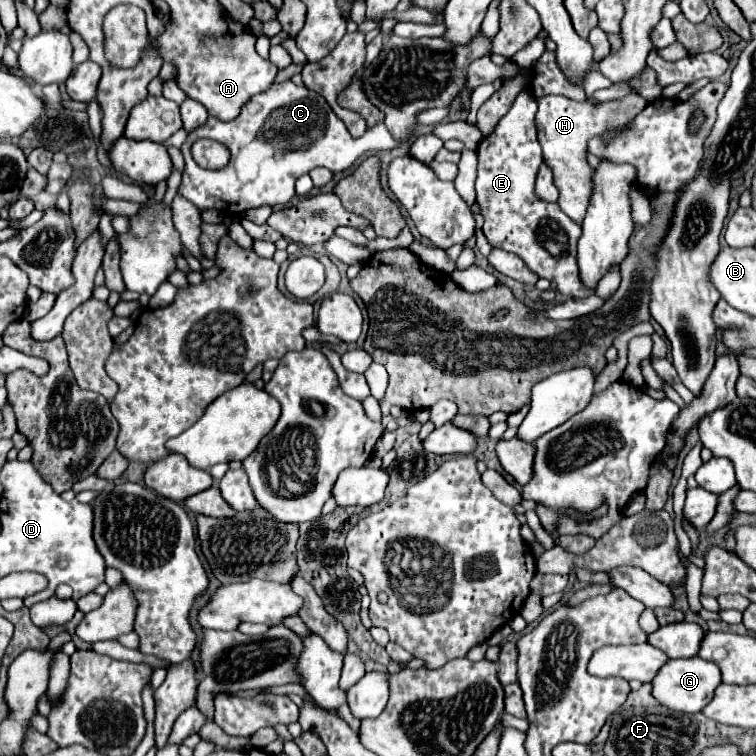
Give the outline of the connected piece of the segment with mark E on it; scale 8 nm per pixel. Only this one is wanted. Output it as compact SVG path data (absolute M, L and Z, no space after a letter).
M522 89L518 93L518 97L514 99L510 111L496 123L494 131L486 137L482 137L482 141L478 143L478 175L476 175L476 203L482 211L484 217L484 235L490 241L492 247L510 251L514 255L518 255L520 259L524 259L524 263L538 273L540 277L548 279L562 295L568 297L588 297L594 295L594 291L584 289L584 283L578 279L578 265L576 265L576 243L582 235L580 227L576 223L570 221L568 215L562 213L562 209L558 207L558 203L548 203L536 197L534 193L534 181L536 181L536 173L538 167L542 165L542 149L540 143L536 139L536 123L534 123L534 115L536 115L538 103L532 97L530 89Z

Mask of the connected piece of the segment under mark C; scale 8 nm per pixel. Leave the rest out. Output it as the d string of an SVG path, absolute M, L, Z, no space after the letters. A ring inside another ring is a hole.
M286 81L286 85L272 85L266 93L260 93L248 101L248 105L242 109L240 117L236 121L216 121L214 117L208 119L204 129L198 129L196 133L190 133L186 143L182 145L182 155L186 159L186 173L182 177L182 183L178 187L178 193L184 195L188 201L192 201L200 211L206 209L216 209L222 215L242 215L244 211L252 207L260 207L264 203L268 205L286 205L294 199L294 183L300 175L308 173L314 167L328 167L330 171L344 171L348 169L360 155L366 151L382 151L382 149L392 149L402 145L404 141L394 141L394 137L388 133L384 123L368 129L362 137L352 139L344 123L336 117L336 113L326 105L326 101L318 95L312 93L306 87L298 87L292 81ZM196 139L214 139L224 143L230 149L230 161L226 167L208 171L202 169L198 163L192 159L192 145Z

